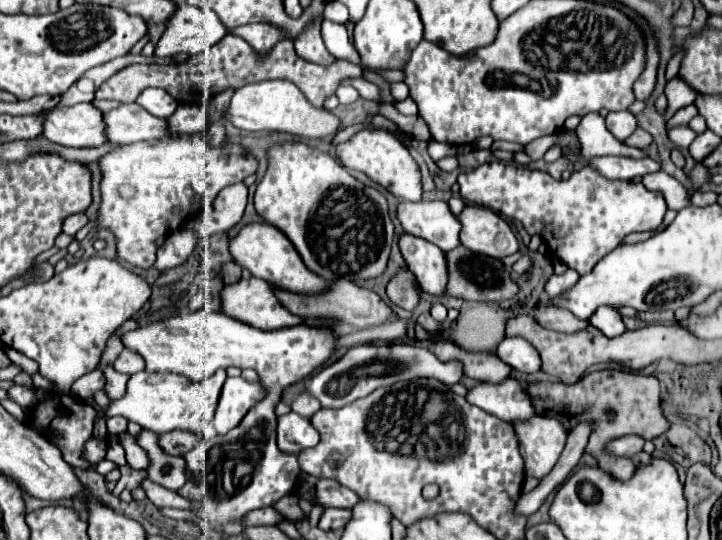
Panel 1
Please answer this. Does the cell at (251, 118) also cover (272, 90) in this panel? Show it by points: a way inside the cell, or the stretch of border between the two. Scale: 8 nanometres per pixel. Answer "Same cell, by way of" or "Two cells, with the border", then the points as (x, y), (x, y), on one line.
Same cell, by way of (263, 106)

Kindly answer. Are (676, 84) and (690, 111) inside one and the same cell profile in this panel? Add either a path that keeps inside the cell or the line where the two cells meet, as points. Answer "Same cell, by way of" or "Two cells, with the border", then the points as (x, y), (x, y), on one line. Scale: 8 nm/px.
Two cells, with the border (666, 122), (668, 122), (676, 114), (676, 111), (679, 111), (680, 109), (687, 107), (688, 105), (694, 104)

